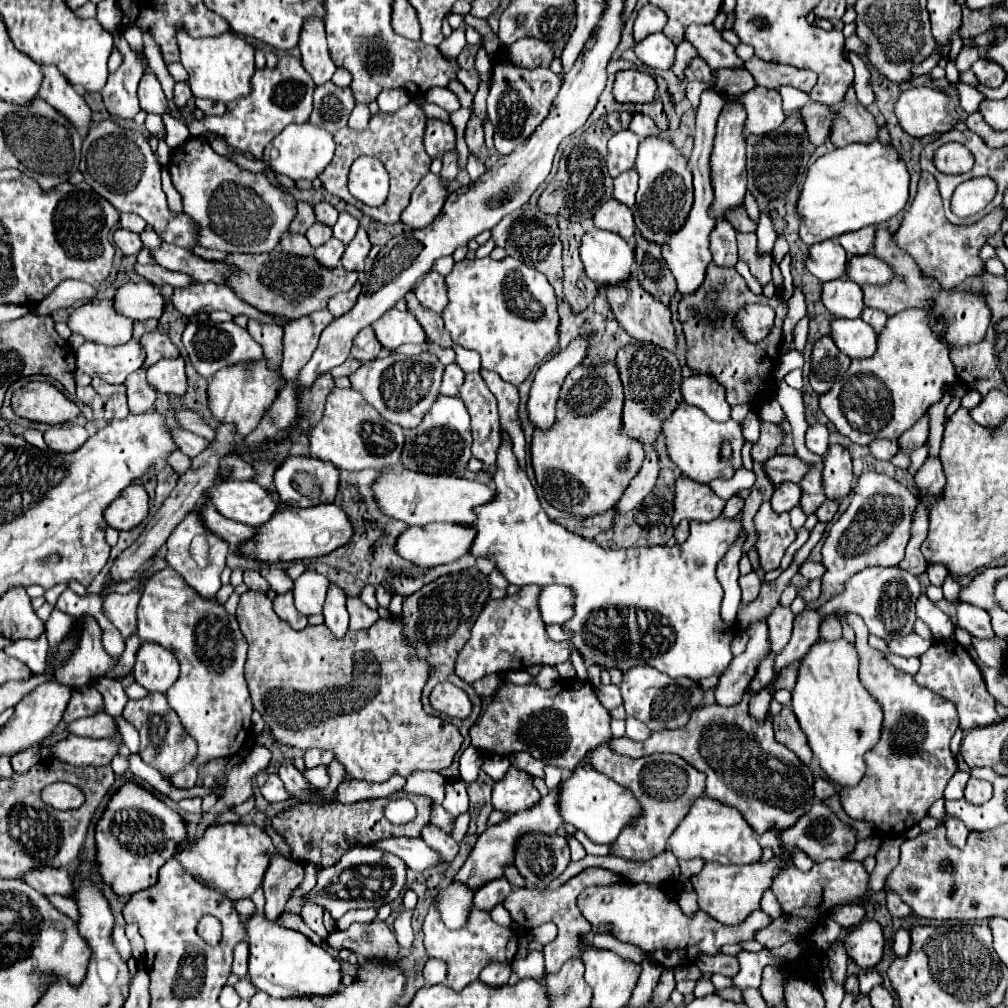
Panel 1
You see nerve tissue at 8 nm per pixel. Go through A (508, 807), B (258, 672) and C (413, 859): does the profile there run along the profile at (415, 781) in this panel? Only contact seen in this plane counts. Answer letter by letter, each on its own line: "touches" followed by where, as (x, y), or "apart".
A: apart
B: touches (423, 770)
C: apart

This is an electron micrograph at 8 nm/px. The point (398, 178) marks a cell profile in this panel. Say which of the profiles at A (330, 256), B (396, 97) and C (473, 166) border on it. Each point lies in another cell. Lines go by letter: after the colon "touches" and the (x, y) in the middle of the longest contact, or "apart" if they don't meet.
A: apart
B: touches (394, 112)
C: apart

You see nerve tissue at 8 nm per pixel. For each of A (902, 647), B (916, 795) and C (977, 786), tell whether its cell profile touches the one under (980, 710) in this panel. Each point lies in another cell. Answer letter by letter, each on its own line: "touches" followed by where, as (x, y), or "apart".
A: touches (927, 649)
B: touches (941, 696)
C: apart

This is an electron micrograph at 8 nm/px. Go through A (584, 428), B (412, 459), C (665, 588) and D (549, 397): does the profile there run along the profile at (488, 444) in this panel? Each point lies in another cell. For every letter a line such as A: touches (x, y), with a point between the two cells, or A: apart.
A: apart
B: touches (470, 423)
C: touches (498, 448)
D: apart

